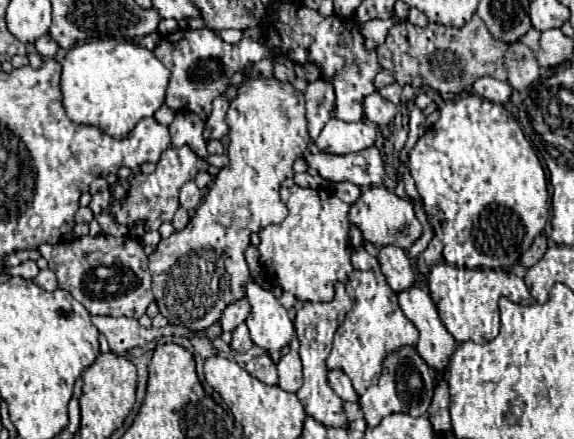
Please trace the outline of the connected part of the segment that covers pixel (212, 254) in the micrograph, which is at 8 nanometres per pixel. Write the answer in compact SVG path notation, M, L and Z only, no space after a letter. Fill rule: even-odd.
M252 74L248 82L238 88L238 96L230 102L226 122L230 126L230 164L218 172L204 196L204 202L198 206L188 226L180 232L174 232L166 240L160 240L156 252L148 256L148 268L152 272L152 292L160 314L166 316L170 324L186 326L192 330L204 330L216 324L228 304L244 298L244 286L250 280L244 252L250 246L250 234L260 232L270 224L280 224L288 216L288 208L280 200L278 190L286 178L294 176L292 164L296 158L300 158L300 154L306 152L306 144L310 140L308 120L304 114L304 94L290 82L280 82L276 78L256 78L256 74ZM238 206L248 208L252 214L248 226L244 228L240 228L234 220L234 210Z

